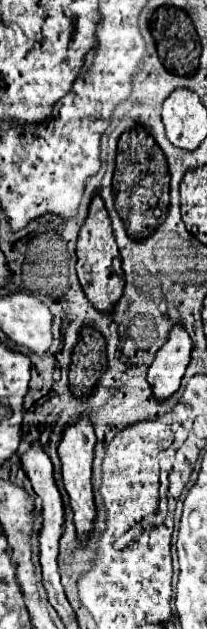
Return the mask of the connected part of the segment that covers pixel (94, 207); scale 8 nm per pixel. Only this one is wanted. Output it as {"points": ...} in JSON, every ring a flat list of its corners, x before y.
{"points":[[94,196,92,204,90,204,90,214,78,236,76,254,78,254,78,262,76,262,78,280,84,288,88,302,102,314,112,312,114,304,120,300,120,296,124,292,124,274,122,274,122,270,114,270,114,266,112,266,114,258,118,258,118,246,114,242,110,218,108,218,108,212,106,212,100,196]]}

